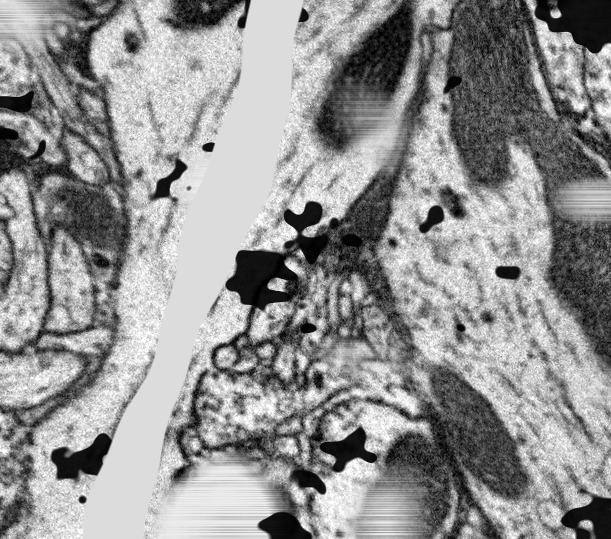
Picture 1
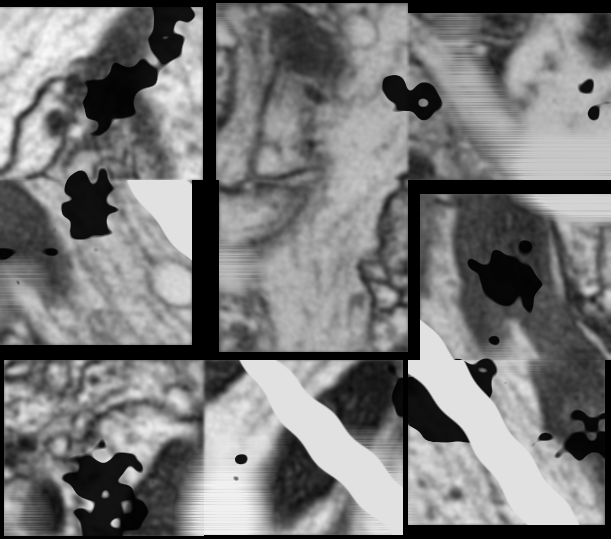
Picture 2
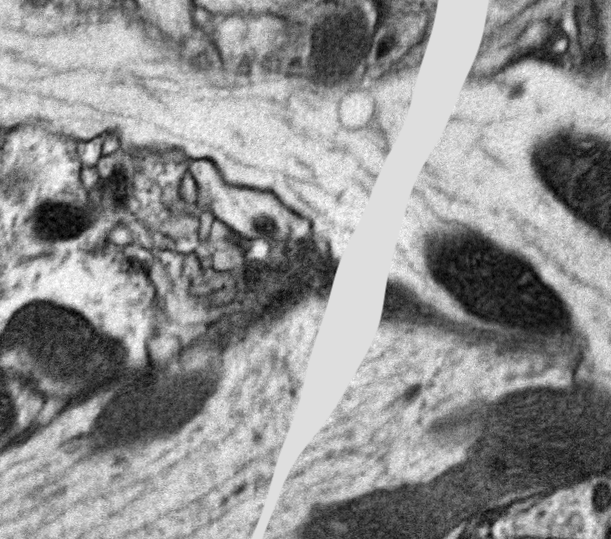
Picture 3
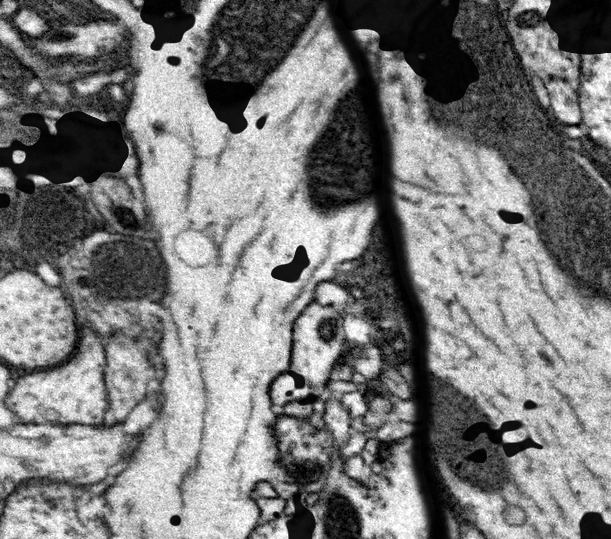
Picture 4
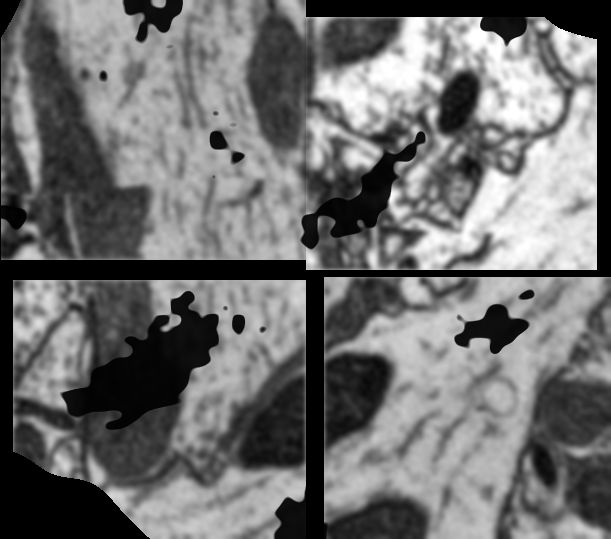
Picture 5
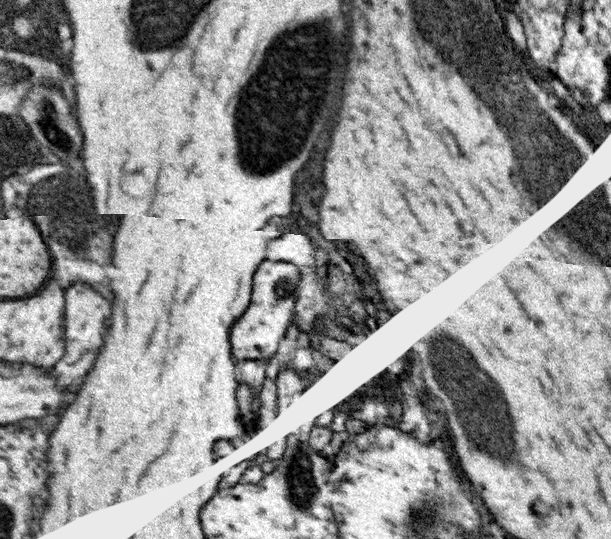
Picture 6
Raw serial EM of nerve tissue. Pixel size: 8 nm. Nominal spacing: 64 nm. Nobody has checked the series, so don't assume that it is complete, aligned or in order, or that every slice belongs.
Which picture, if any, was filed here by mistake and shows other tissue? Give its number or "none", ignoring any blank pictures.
none

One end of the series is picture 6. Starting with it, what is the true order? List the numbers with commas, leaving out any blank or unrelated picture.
6, 5, 4, 3, 2, 1

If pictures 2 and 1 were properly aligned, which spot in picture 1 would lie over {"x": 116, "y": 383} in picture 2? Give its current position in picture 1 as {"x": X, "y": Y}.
{"x": 338, "y": 381}

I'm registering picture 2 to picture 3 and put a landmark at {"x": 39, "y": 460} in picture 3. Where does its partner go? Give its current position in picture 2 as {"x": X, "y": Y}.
{"x": 64, "y": 335}

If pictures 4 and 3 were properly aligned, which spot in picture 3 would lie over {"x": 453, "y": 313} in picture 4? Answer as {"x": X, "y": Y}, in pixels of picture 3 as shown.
{"x": 282, "y": 395}

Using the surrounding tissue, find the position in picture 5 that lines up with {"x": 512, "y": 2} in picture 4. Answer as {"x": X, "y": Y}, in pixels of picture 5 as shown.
{"x": 65, "y": 440}

